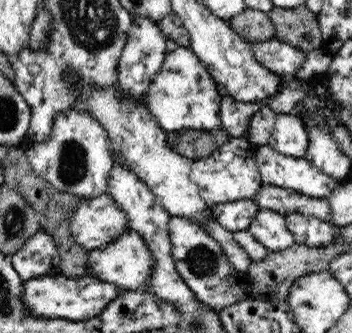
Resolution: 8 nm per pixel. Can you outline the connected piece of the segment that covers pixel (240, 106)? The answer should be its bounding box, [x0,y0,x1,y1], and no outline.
[220,95,260,137]

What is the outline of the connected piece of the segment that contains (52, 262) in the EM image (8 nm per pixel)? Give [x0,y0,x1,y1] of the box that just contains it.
[10,231,61,280]

